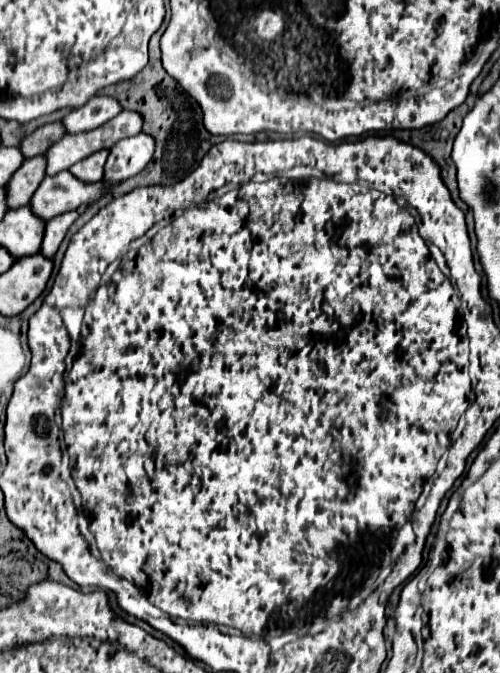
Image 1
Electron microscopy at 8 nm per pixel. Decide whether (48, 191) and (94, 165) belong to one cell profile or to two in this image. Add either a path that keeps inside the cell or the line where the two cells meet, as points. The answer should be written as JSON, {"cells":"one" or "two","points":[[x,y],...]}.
{"cells":"two","points":[[69,170],[69,172],[76,179],[78,179],[78,181],[81,181],[82,183],[101,182]]}

